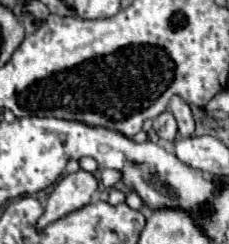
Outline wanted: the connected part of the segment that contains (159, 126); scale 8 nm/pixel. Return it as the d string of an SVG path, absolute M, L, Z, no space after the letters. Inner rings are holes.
M164 111L162 115L158 115L154 119L154 131L158 133L160 139L164 141L174 141L176 139L176 133L178 133L178 125L176 125L176 119L170 111Z

